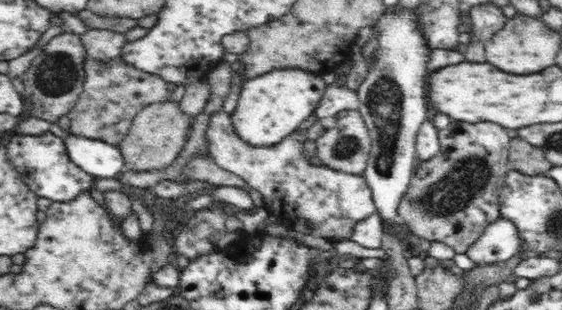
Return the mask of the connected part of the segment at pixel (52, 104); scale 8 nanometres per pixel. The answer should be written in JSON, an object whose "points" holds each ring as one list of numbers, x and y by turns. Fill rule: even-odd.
{"points":[[67,30,52,37,20,77,24,84,21,96,25,114,55,123,59,117,67,115,75,107,82,91,86,57,87,51,80,40,80,34]]}

